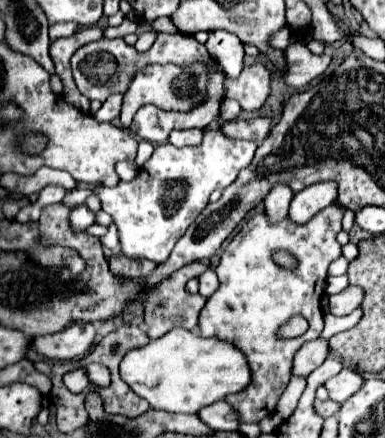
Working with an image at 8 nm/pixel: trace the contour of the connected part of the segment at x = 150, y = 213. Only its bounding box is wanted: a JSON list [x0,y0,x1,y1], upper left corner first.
[91,128,255,264]

